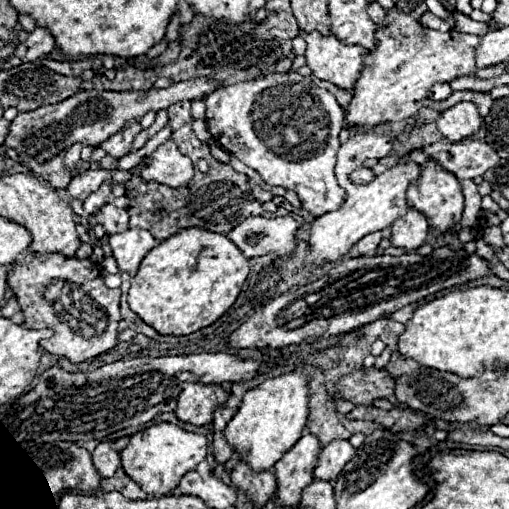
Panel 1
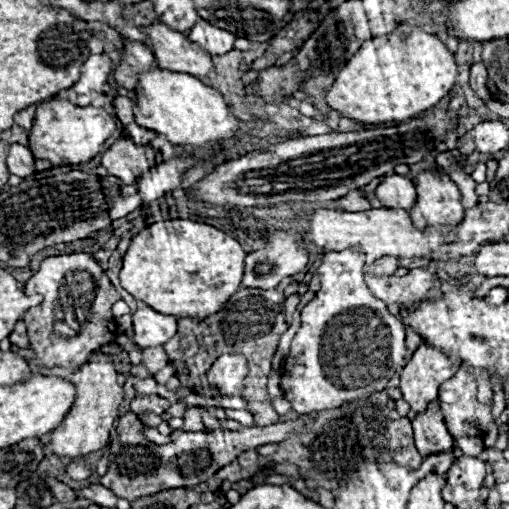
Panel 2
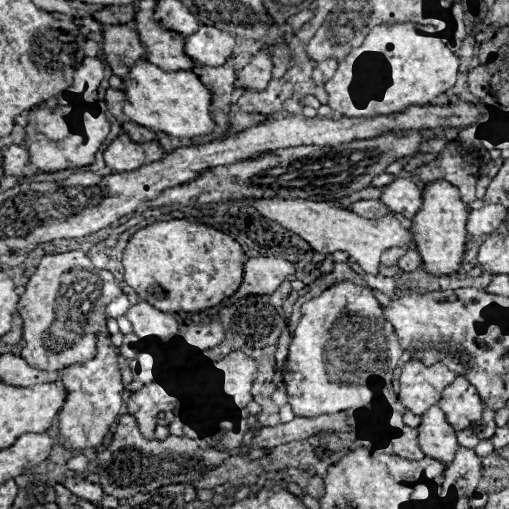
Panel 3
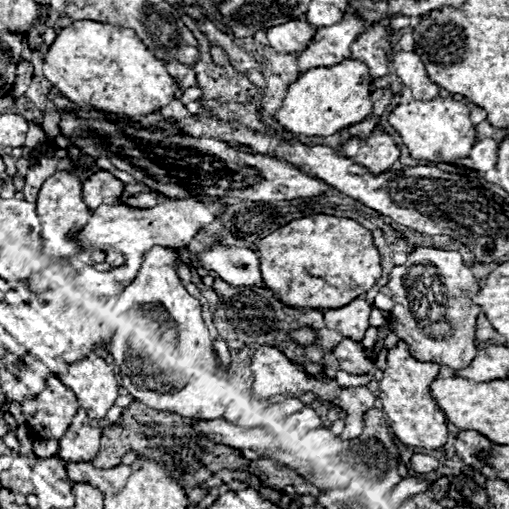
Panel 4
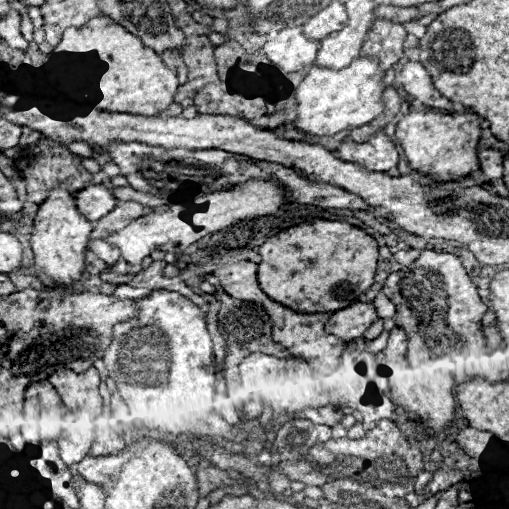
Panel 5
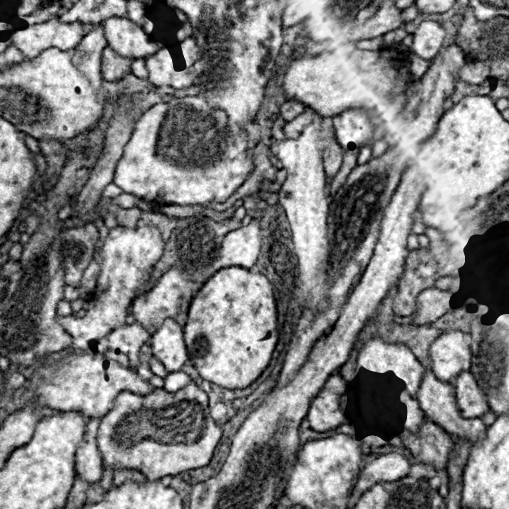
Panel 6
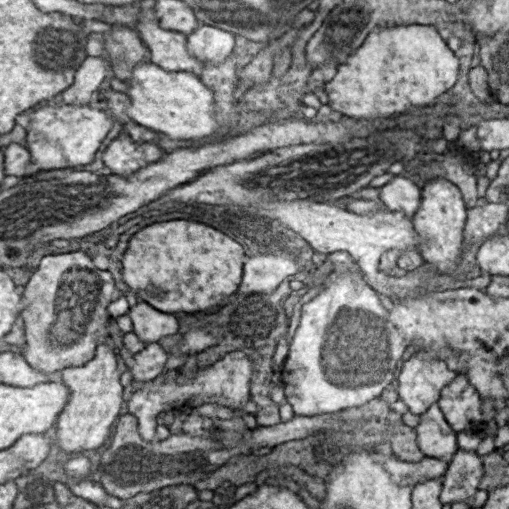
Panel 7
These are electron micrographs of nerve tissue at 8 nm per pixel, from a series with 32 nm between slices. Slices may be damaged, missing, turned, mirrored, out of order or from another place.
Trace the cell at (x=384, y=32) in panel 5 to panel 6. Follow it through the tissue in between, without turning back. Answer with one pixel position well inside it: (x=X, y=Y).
(x=429, y=444)

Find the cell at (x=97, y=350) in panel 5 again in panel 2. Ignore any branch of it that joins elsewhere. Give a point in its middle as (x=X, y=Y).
(x=468, y=329)

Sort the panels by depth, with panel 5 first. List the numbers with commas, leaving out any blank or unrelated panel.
5, 6, 3, 7, 4, 1, 2

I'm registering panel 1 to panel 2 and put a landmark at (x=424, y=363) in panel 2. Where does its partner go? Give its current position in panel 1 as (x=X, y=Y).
(x=341, y=72)

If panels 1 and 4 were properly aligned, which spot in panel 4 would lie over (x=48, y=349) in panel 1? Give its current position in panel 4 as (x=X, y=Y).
(x=473, y=279)

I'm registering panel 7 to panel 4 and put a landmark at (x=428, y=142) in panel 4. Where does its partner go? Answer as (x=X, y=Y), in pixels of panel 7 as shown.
(x=74, y=147)

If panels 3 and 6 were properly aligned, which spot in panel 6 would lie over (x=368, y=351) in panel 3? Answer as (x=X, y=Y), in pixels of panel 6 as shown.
(x=194, y=127)

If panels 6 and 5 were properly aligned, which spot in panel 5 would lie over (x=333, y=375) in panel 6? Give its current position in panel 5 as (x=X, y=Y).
(x=339, y=156)

